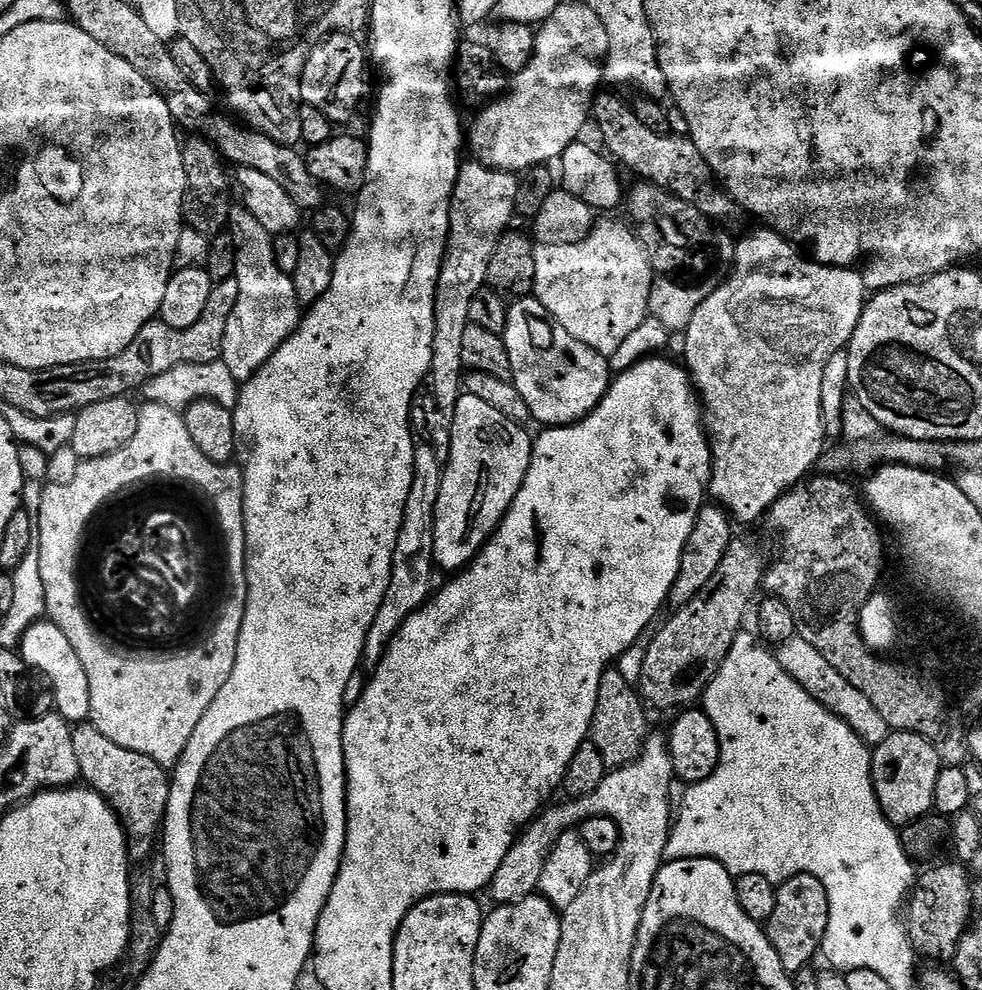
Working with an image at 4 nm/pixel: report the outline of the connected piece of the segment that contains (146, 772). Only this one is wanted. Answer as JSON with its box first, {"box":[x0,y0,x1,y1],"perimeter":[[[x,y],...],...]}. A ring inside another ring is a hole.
{"box":[72,723,172,865],"perimeter":[[[92,723],[76,724],[72,729],[74,738],[74,754],[78,757],[78,770],[80,780],[93,792],[106,801],[120,817],[120,825],[124,828],[124,835],[128,837],[128,862],[129,865],[144,864],[152,856],[152,851],[157,851],[158,841],[162,836],[164,816],[168,812],[168,799],[172,782],[169,769],[158,766],[150,758],[138,754],[134,750],[126,750],[118,746],[118,742],[110,742],[102,730],[98,730]]]}

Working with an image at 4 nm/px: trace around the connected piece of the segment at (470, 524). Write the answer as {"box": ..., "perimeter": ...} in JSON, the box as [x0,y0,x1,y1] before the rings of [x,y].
{"box":[432,394,534,574],"perimeter":[[[467,394],[461,395],[457,402],[450,427],[452,445],[448,448],[448,460],[446,458],[444,477],[438,494],[432,558],[439,571],[441,568],[447,574],[456,574],[467,568],[469,562],[484,549],[484,545],[496,533],[496,527],[510,510],[518,490],[522,490],[522,482],[530,470],[534,440],[531,435],[528,437],[527,427],[516,424],[480,398]]]}

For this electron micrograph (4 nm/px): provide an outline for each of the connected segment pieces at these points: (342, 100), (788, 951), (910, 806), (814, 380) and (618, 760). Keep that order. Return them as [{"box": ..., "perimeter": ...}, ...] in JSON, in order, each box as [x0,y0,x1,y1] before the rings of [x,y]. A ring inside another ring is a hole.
[{"box":[300,34,366,125],"perimeter":[[[352,34],[330,36],[327,40],[321,40],[313,48],[308,56],[308,61],[302,74],[300,83],[300,99],[304,104],[309,104],[316,110],[320,110],[333,125],[344,124],[356,112],[360,99],[364,96],[364,60],[366,64],[366,48],[359,44],[357,37]]]},{"box":[766,874,830,974],"perimeter":[[[798,874],[779,885],[776,896],[777,905],[766,922],[768,941],[774,946],[786,971],[799,974],[818,956],[828,929],[830,902],[826,898],[826,886],[822,886],[822,882],[810,874]]]},{"box":[872,731,942,830],"perimeter":[[[889,731],[881,744],[875,745],[872,754],[872,781],[878,806],[892,825],[903,830],[925,819],[933,811],[934,786],[942,767],[937,745],[913,732]]]},{"box":[682,231,866,524],"perimeter":[[[775,231],[772,236],[760,236],[760,244],[744,244],[744,248],[736,248],[740,252],[740,272],[744,272],[744,276],[736,276],[736,280],[731,280],[732,284],[726,279],[717,283],[713,293],[698,306],[688,328],[682,333],[682,339],[684,339],[682,364],[688,375],[692,377],[696,395],[702,405],[708,442],[712,445],[712,480],[708,484],[708,491],[711,499],[716,499],[713,501],[723,508],[733,521],[740,523],[741,520],[744,524],[754,523],[759,516],[761,519],[779,496],[791,492],[809,475],[807,472],[815,464],[817,467],[821,463],[826,451],[821,397],[823,374],[826,371],[826,364],[830,362],[834,354],[847,349],[854,330],[862,318],[866,303],[864,280],[856,273],[855,267],[831,268],[828,264],[818,264],[808,258],[803,260],[788,245],[791,243],[784,236],[776,240],[779,234]]]},{"box":[590,670,650,769],"perimeter":[[[617,670],[604,673],[598,686],[598,706],[594,710],[590,742],[598,746],[598,754],[602,754],[604,765],[609,769],[624,768],[640,757],[644,742],[650,735],[648,716],[644,713],[645,701],[639,691],[630,682],[622,678]]]}]

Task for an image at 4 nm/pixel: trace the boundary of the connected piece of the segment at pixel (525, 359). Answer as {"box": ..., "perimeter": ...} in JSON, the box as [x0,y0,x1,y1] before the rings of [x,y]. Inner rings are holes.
{"box":[503,295,609,426],"perimeter":[[[535,295],[521,296],[508,304],[503,338],[506,354],[510,354],[511,382],[526,400],[533,421],[541,420],[544,426],[576,424],[585,420],[608,392],[609,361],[566,334]]]}

